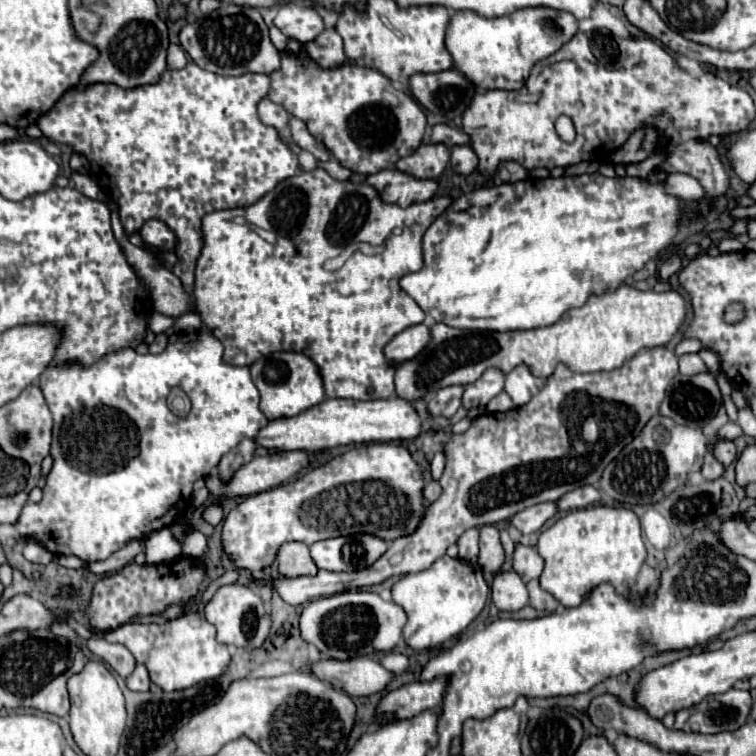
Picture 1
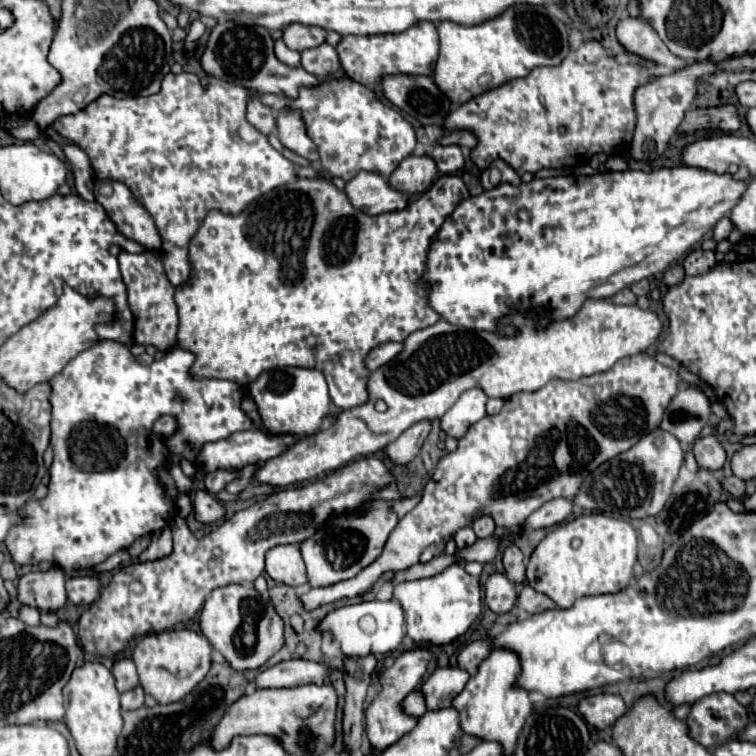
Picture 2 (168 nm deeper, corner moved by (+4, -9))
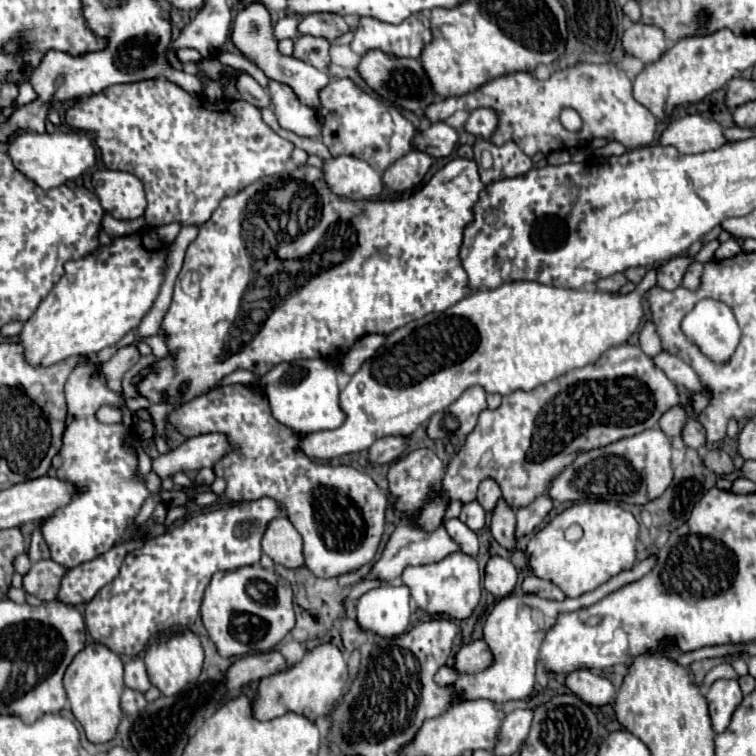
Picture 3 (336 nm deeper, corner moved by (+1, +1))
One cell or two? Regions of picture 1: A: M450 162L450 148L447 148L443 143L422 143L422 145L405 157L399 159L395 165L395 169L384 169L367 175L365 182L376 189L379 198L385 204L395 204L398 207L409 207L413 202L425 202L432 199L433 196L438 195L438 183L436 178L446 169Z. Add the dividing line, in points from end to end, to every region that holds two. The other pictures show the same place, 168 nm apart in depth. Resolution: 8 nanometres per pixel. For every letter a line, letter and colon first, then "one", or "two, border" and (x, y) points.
A: two, border (395, 168), (417, 178), (431, 178), (435, 180)

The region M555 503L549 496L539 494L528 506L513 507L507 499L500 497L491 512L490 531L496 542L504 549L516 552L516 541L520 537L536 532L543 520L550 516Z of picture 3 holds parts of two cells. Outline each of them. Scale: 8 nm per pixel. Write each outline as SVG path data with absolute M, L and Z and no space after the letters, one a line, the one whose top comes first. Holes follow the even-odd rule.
M544 493L536 496L528 506L517 507L515 538L519 539L526 534L536 532L542 526L543 520L552 514L549 513L552 506L555 506L555 503Z
M500 497L497 499L496 506L491 512L492 523L490 531L496 542L504 549L516 552L515 528L516 528L516 511L515 507L507 503L507 499Z

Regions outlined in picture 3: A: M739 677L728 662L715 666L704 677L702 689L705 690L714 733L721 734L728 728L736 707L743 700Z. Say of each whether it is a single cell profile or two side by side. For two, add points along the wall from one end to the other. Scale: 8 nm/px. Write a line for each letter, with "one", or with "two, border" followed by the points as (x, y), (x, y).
A: two, border (737, 680), (735, 678), (719, 678), (705, 690)

